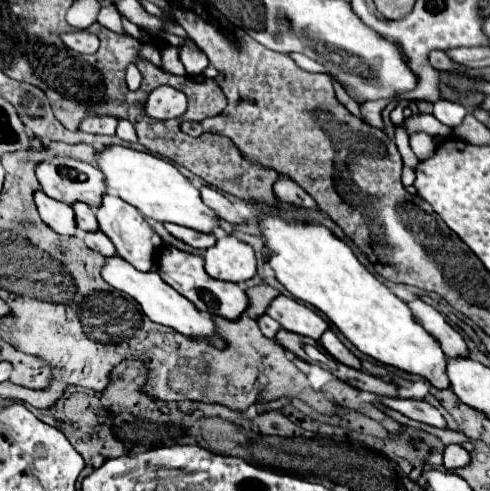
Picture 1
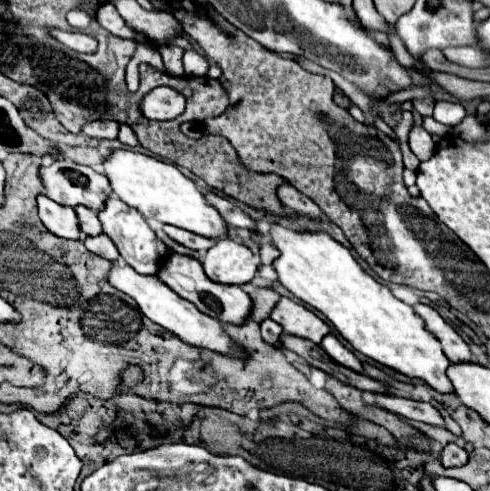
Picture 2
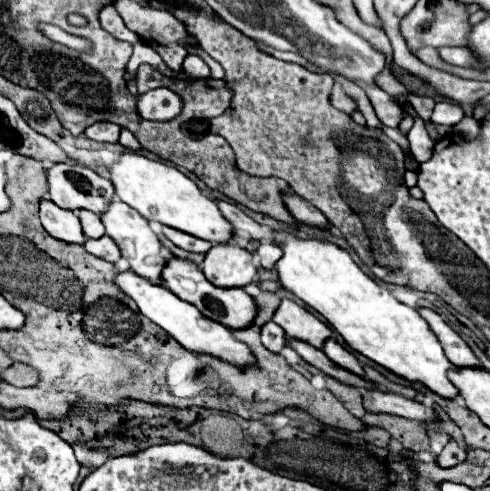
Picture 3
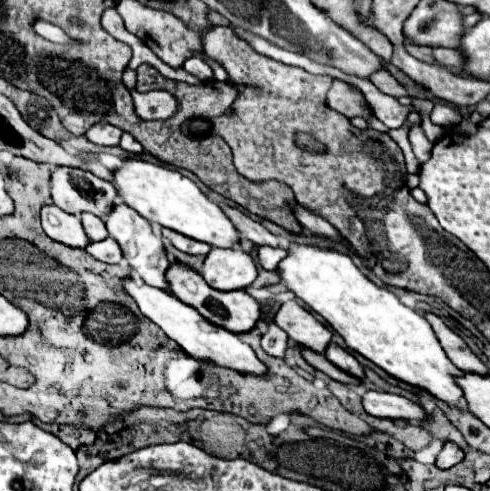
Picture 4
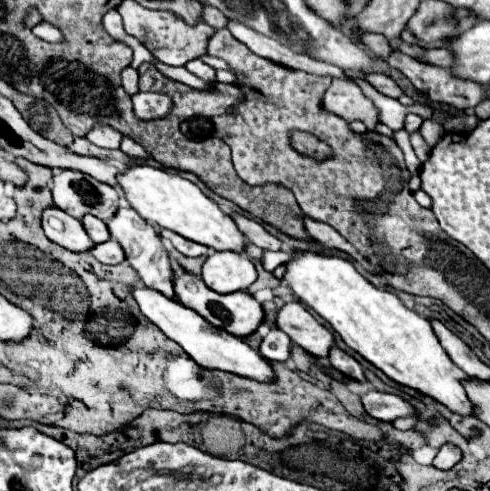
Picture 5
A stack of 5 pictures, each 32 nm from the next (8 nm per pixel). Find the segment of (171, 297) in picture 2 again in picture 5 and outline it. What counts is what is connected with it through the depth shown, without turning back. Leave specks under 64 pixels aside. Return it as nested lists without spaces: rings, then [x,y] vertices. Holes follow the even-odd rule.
[[[136,282],[130,288],[134,300],[138,302],[142,314],[154,322],[170,340],[178,342],[182,346],[182,350],[194,358],[200,366],[204,368],[218,368],[218,370],[226,370],[244,378],[254,378],[258,382],[266,382],[266,380],[274,380],[274,372],[270,368],[268,362],[264,362],[256,350],[252,350],[244,340],[240,340],[238,336],[232,336],[230,332],[224,332],[222,328],[216,328],[212,324],[208,324],[208,320],[204,320],[198,312],[194,312],[192,308],[184,306],[182,302],[164,296],[162,292],[144,286],[144,282]]]

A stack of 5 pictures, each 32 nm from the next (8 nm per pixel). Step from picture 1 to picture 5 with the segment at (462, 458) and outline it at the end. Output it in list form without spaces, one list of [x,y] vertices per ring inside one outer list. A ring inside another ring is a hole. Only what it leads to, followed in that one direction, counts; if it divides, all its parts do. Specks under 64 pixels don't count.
[[[444,444],[438,452],[438,456],[434,458],[434,466],[440,470],[448,470],[452,466],[456,466],[456,462],[462,460],[462,450],[454,444]]]

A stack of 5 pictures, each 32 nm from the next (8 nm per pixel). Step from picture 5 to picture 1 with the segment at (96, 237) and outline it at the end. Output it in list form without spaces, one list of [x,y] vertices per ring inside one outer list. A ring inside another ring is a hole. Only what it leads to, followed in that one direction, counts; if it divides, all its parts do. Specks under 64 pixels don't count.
[[[74,202],[72,204],[72,210],[76,214],[76,226],[84,232],[88,230],[98,230],[98,224],[96,224],[96,216],[94,216],[94,210],[84,204],[84,202]]]

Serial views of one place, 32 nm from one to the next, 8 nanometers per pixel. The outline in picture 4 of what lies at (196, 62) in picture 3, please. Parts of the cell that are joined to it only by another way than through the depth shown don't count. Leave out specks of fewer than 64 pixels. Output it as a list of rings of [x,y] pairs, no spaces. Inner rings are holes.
[[[190,56],[184,62],[184,70],[190,72],[192,76],[198,76],[200,80],[210,80],[212,78],[212,68],[200,56]]]

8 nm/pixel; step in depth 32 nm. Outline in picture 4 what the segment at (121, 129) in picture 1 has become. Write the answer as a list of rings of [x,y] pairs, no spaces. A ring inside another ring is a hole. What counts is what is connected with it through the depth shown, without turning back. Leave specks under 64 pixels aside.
[[[122,132],[120,146],[122,146],[126,152],[130,152],[130,154],[140,154],[140,152],[144,152],[144,148],[140,146],[140,142],[138,142],[134,136],[130,136],[128,132]]]

